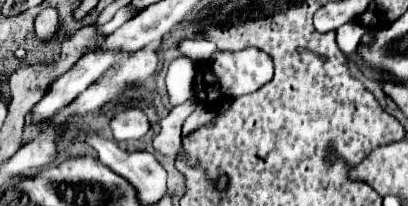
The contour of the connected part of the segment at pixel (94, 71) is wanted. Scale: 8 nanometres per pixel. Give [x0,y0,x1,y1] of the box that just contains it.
[31,53,115,123]

